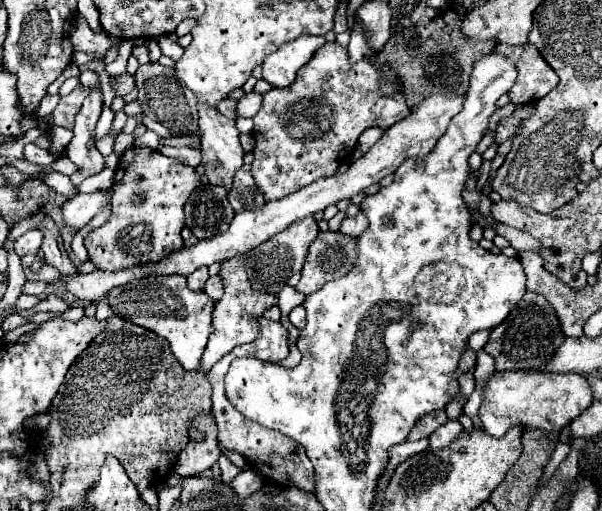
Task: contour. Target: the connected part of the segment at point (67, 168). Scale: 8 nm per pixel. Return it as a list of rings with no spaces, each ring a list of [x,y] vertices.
[[[63,155],[61,159],[57,159],[55,163],[47,166],[45,172],[49,170],[62,173],[63,175],[67,175],[67,177],[71,177],[71,175],[77,171],[77,167],[69,161],[69,157],[65,157],[65,155]]]

